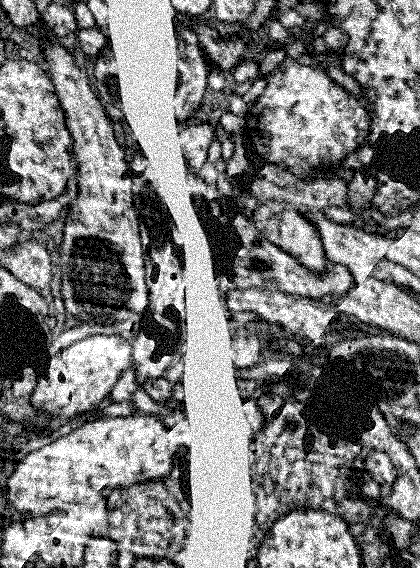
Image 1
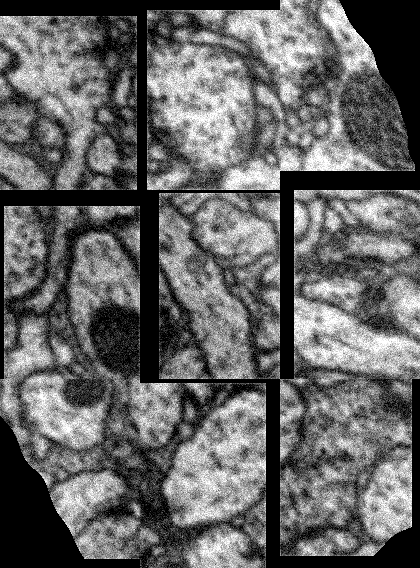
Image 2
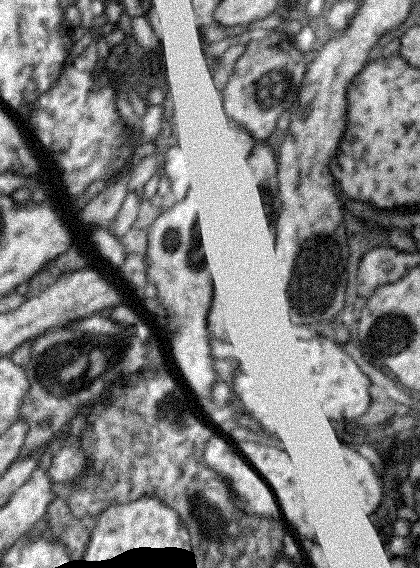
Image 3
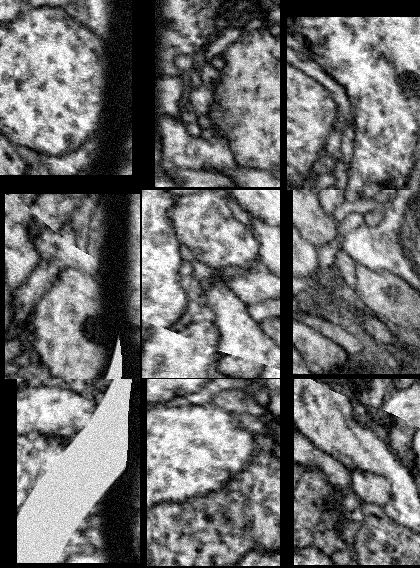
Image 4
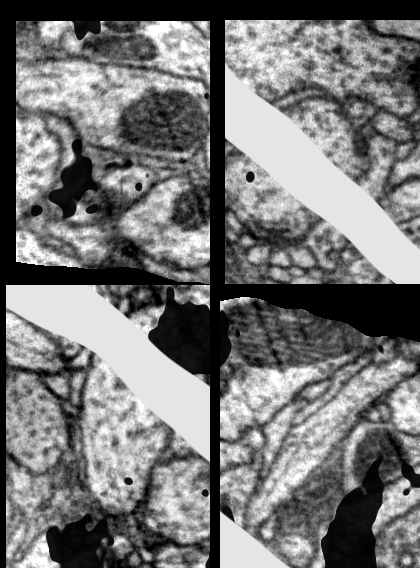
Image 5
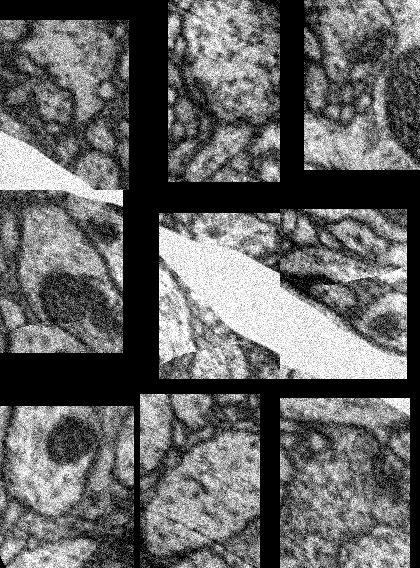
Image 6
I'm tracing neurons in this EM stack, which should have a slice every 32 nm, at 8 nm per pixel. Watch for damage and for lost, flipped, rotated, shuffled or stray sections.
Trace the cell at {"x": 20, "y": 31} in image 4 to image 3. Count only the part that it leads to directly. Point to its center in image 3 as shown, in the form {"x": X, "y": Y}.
{"x": 401, "y": 134}

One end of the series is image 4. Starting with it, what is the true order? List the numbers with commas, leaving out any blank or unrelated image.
4, 2, 6, 5, 1, 3

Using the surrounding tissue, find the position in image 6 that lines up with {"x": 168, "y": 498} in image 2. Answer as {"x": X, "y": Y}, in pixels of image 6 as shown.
{"x": 149, "y": 525}

